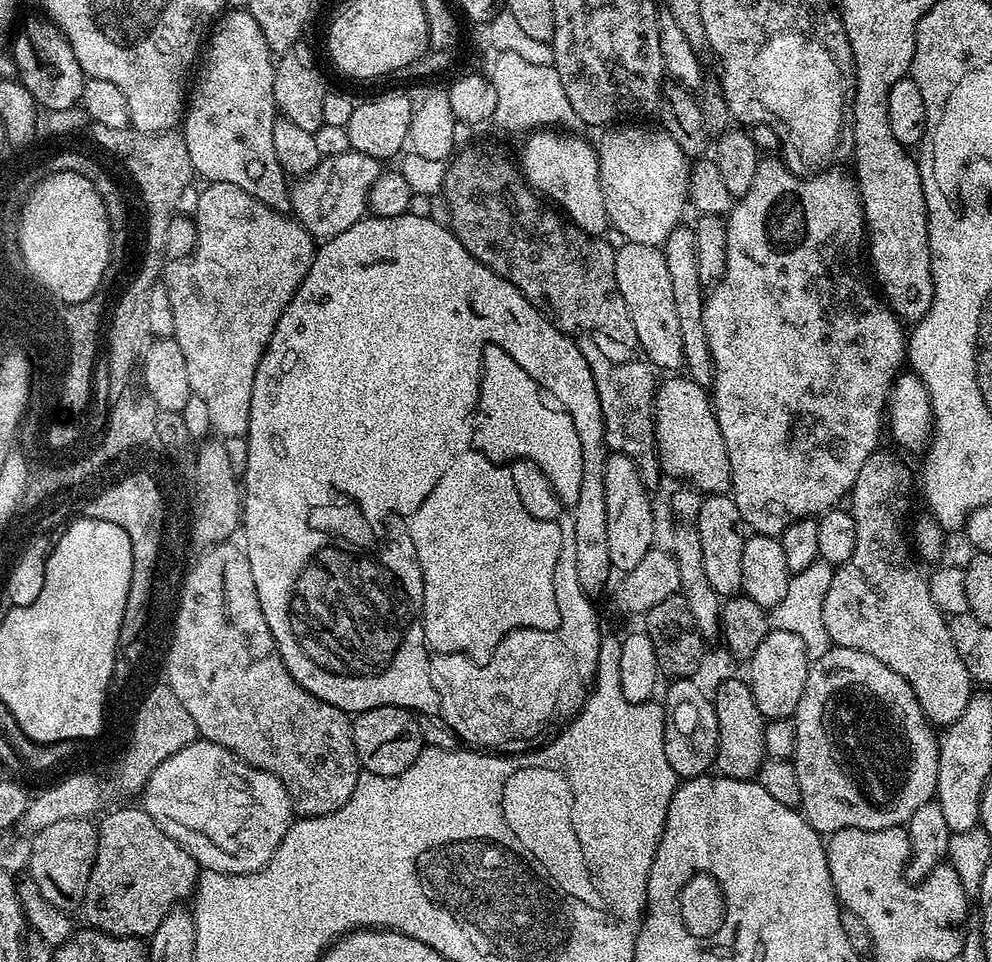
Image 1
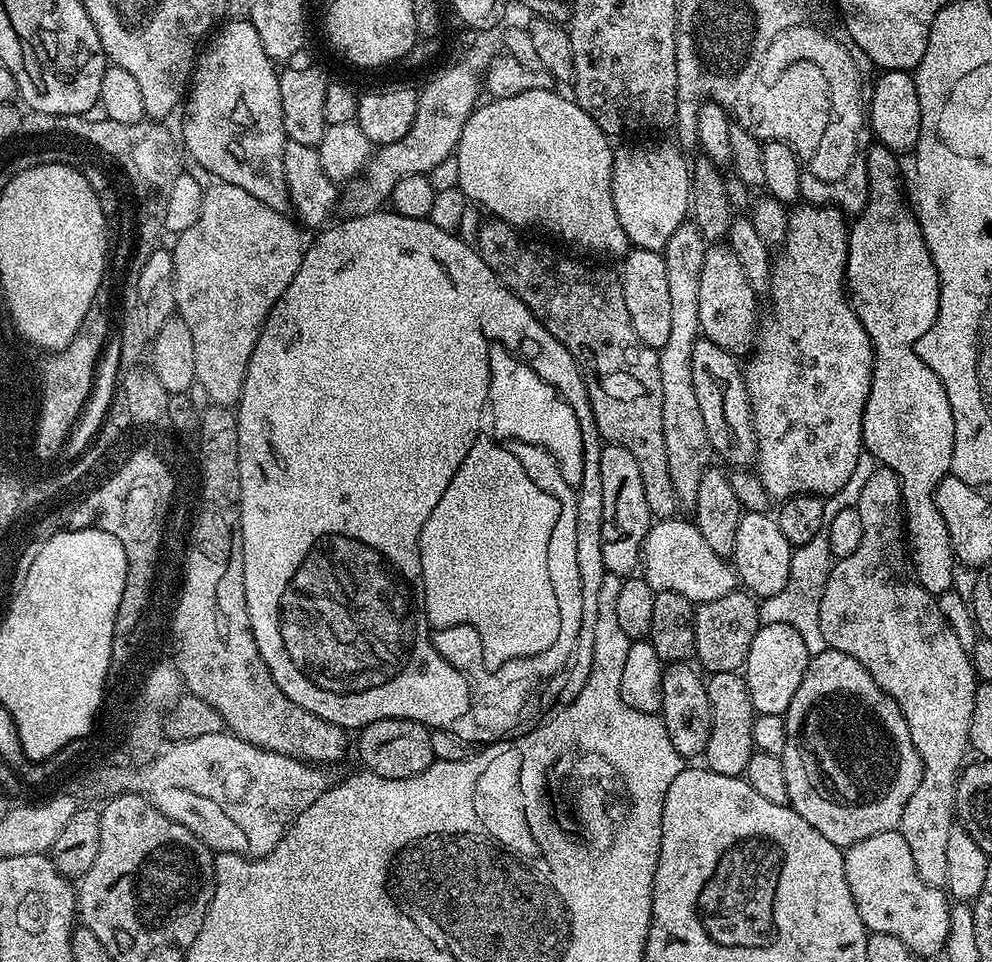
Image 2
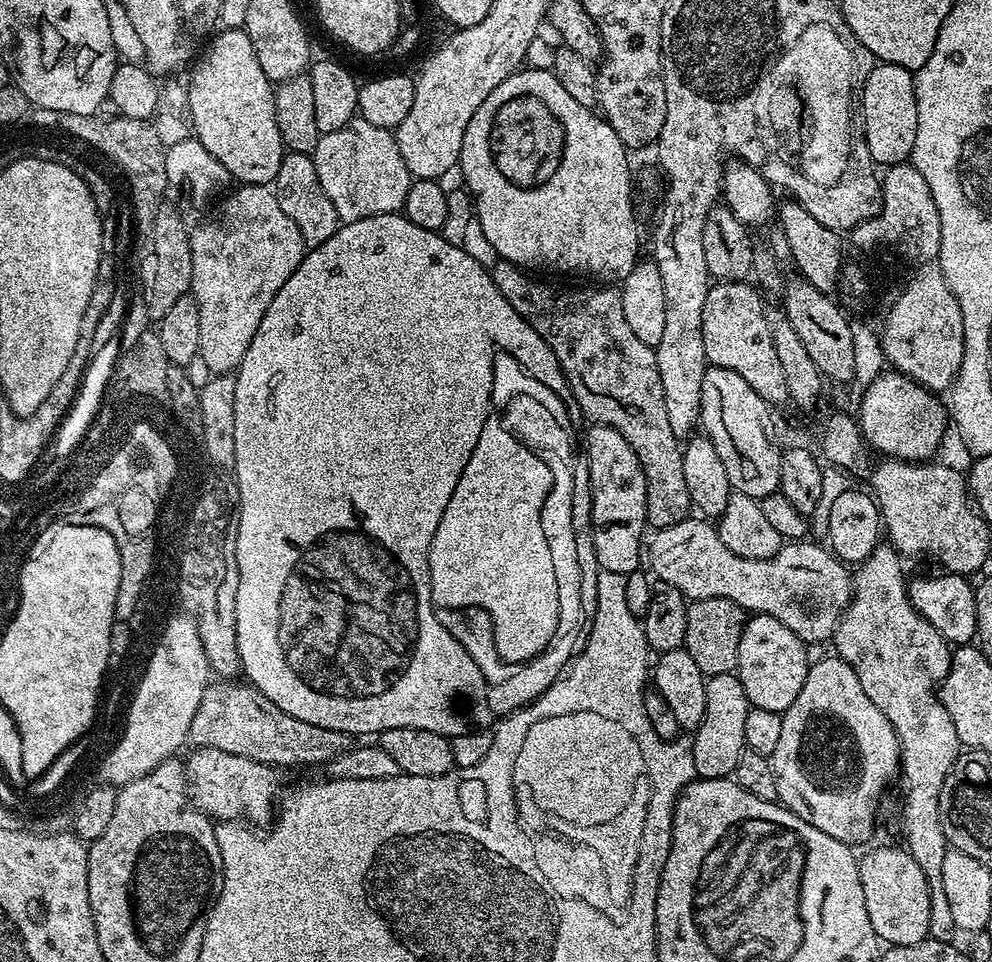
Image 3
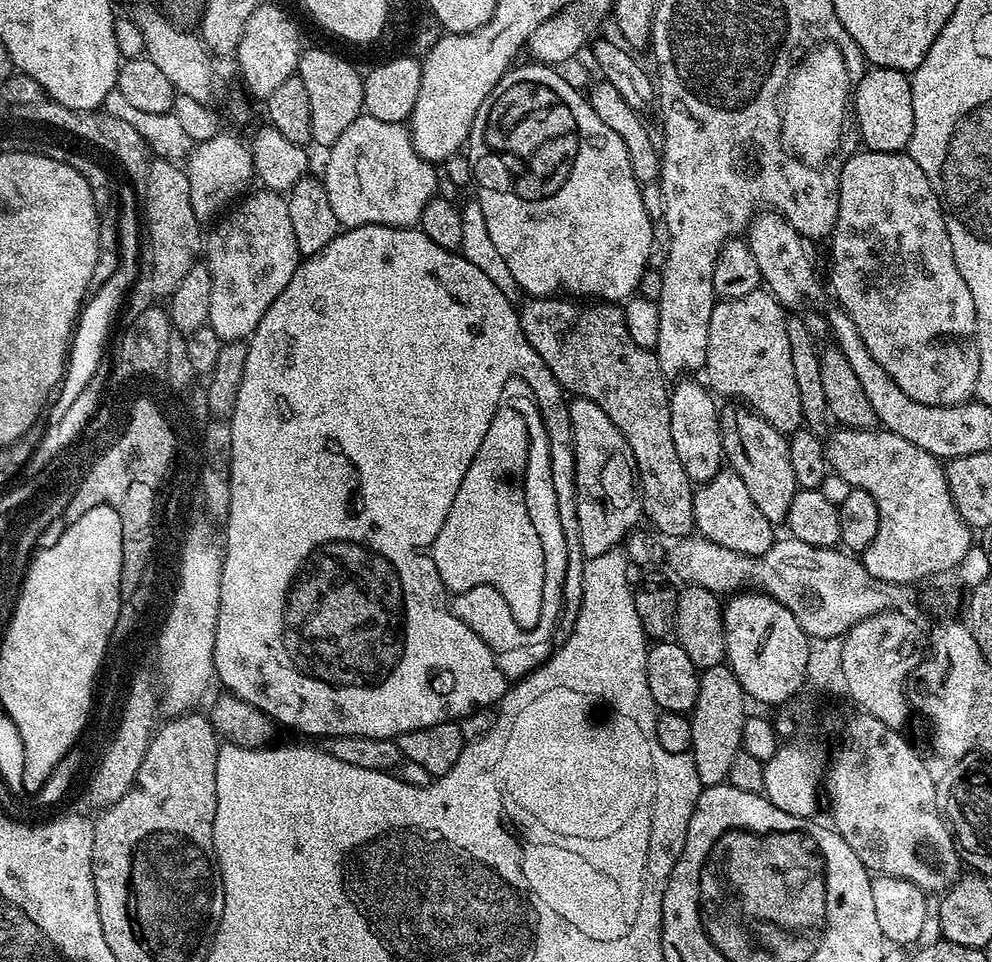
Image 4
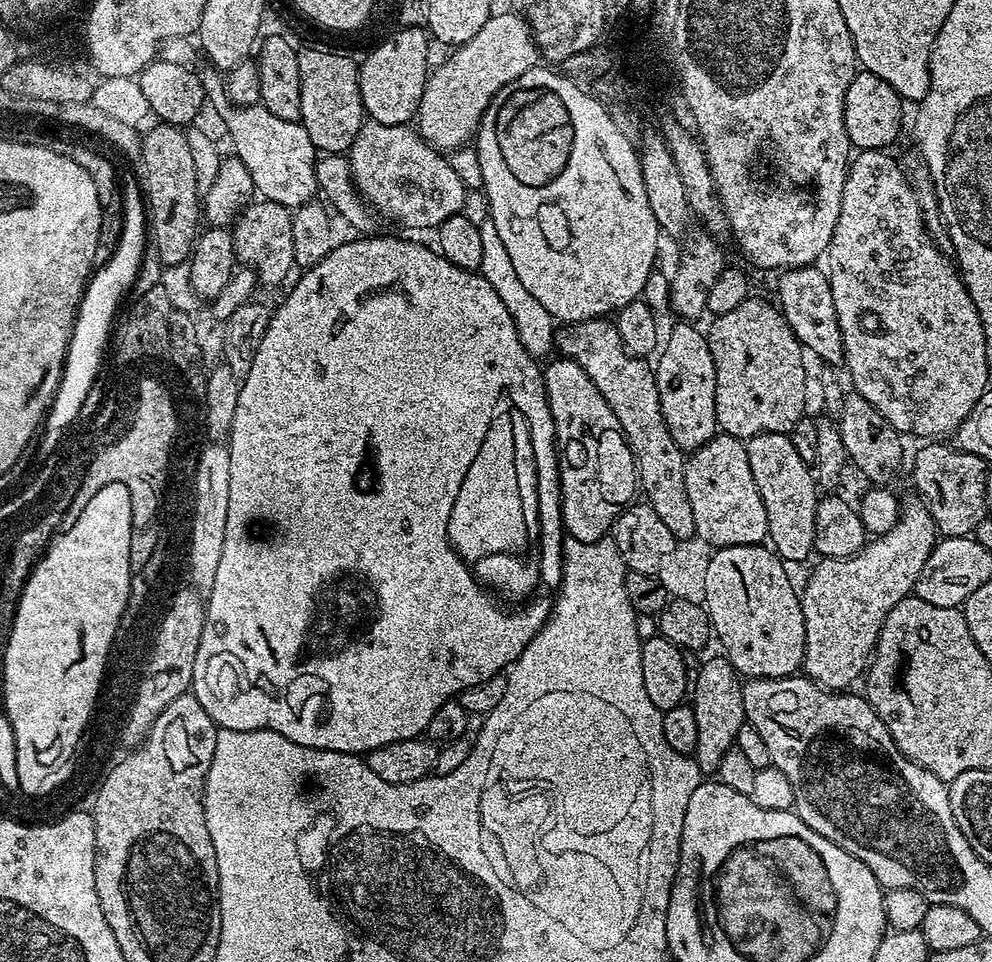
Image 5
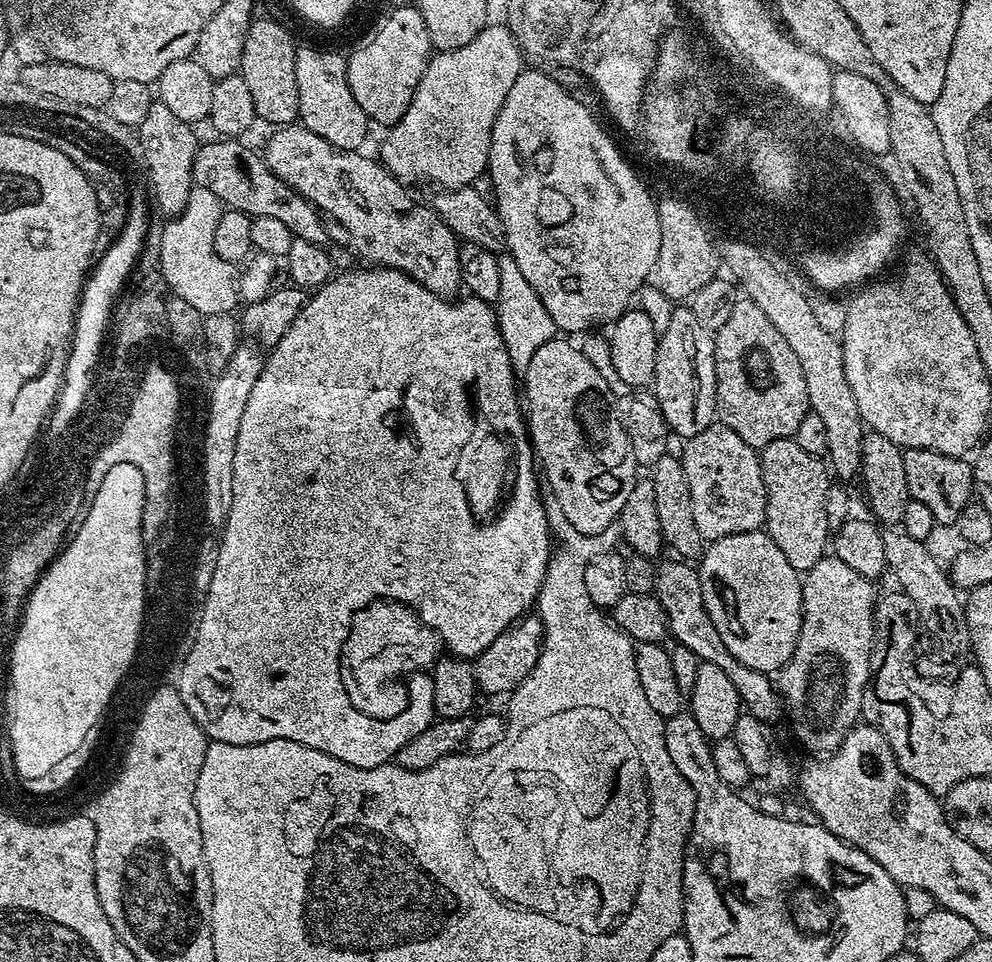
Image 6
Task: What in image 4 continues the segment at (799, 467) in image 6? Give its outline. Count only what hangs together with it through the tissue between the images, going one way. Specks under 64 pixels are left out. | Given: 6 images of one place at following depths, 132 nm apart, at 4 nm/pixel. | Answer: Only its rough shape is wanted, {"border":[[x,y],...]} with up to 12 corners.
{"border":[[744,406],[720,412],[727,467],[773,526],[798,491],[788,436]]}

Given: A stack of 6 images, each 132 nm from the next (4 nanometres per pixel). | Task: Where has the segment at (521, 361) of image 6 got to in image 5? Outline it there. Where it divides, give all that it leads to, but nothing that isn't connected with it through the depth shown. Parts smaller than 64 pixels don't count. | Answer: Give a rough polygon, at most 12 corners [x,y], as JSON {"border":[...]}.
{"border":[[490,218],[478,269],[505,303],[519,341],[543,358],[556,322],[518,279]]}

